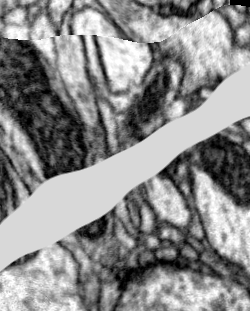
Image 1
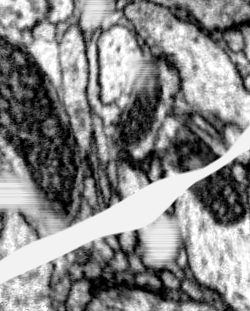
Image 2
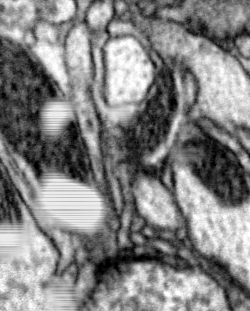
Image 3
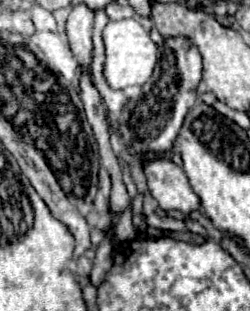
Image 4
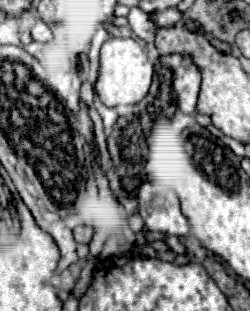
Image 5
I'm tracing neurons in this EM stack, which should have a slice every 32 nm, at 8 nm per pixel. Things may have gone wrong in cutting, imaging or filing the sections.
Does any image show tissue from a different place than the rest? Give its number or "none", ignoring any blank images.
none

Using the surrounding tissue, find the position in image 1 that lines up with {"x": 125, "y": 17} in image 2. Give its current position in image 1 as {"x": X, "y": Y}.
{"x": 99, "y": 2}

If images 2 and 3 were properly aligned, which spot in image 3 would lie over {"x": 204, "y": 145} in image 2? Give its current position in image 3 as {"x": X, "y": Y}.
{"x": 213, "y": 142}

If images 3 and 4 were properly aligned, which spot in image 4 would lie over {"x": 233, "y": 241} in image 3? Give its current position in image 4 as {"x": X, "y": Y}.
{"x": 247, "y": 215}

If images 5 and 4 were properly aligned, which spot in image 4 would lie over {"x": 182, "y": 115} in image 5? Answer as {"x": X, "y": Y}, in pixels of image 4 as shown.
{"x": 187, "y": 93}

